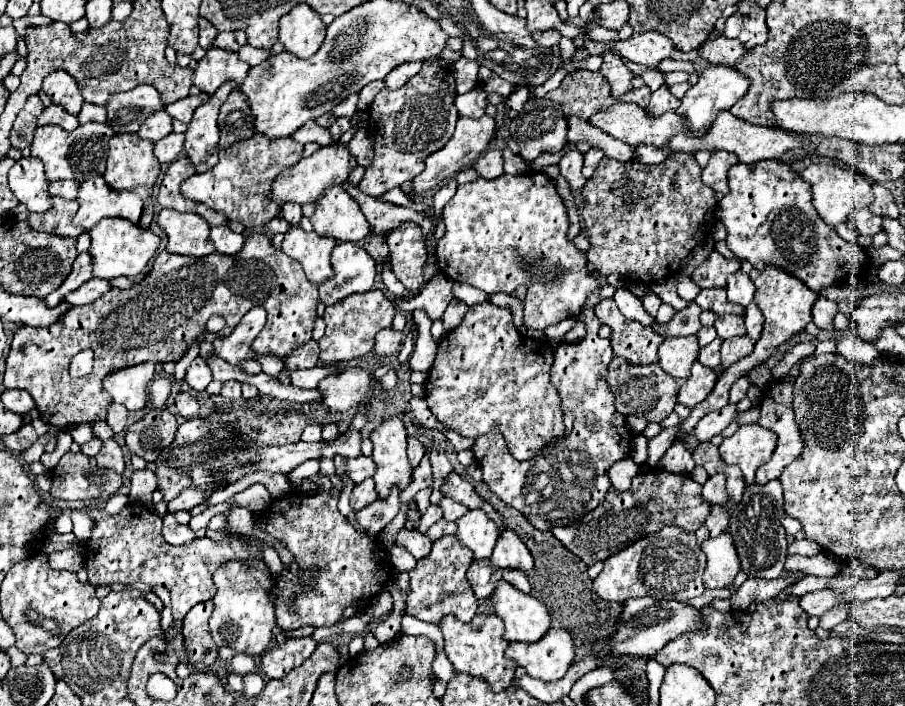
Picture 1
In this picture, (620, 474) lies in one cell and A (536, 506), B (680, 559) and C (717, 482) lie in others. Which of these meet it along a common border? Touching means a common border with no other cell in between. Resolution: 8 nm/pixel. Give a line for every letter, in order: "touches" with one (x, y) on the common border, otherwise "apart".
A: touches (611, 466)
B: apart
C: apart

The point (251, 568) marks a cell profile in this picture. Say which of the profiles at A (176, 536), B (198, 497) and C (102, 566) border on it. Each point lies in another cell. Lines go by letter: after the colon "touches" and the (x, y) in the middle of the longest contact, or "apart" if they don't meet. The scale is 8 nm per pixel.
A: apart
B: apart
C: touches (225, 562)

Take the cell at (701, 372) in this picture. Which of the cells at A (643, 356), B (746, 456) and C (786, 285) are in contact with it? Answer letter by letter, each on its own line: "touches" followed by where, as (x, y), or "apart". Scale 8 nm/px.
A: apart
B: apart
C: touches (709, 394)

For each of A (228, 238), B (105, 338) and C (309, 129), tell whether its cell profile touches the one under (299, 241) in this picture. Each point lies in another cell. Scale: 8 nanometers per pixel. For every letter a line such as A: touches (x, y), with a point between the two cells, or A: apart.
A: apart
B: touches (301, 266)
C: apart

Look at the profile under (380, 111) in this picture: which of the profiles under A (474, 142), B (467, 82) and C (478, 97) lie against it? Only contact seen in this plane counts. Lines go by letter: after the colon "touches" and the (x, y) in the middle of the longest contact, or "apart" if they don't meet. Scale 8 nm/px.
A: touches (438, 150)
B: touches (454, 80)
C: touches (455, 105)

